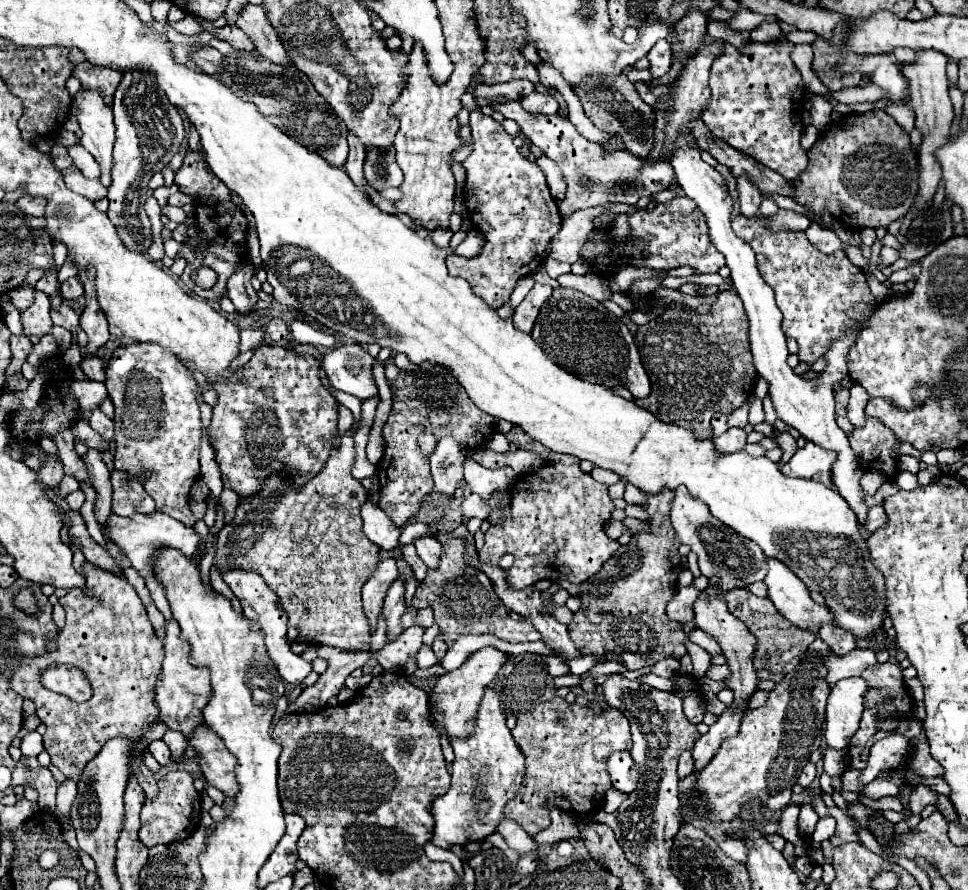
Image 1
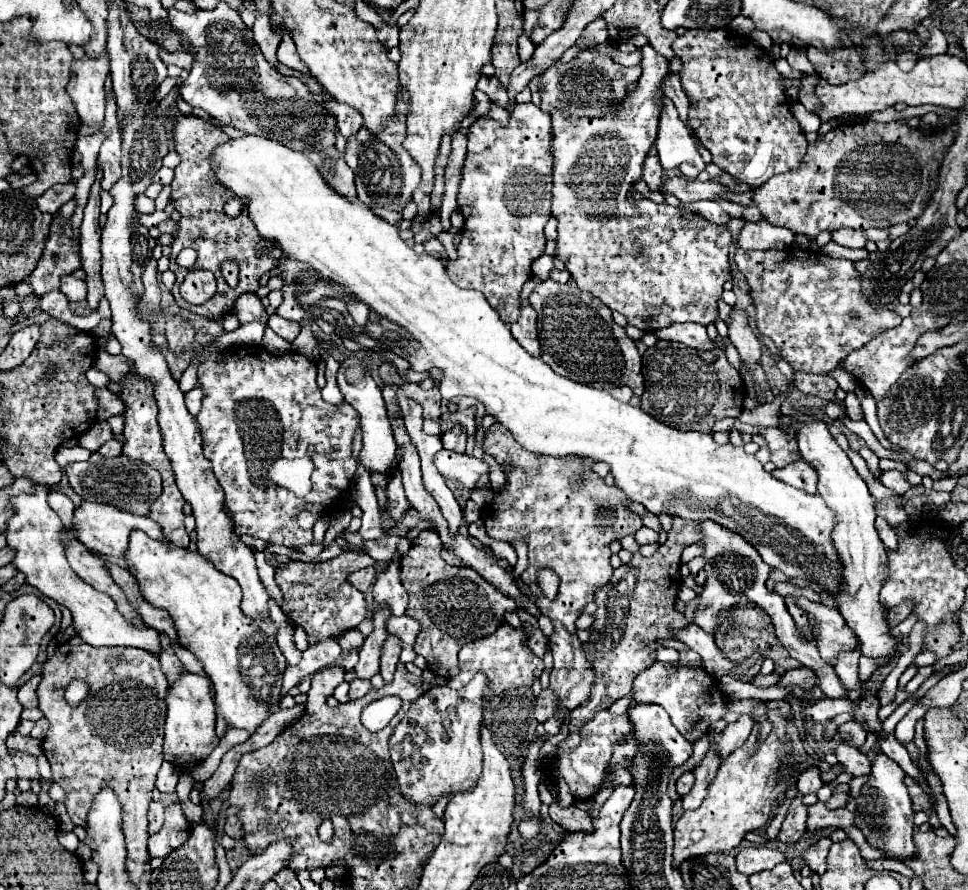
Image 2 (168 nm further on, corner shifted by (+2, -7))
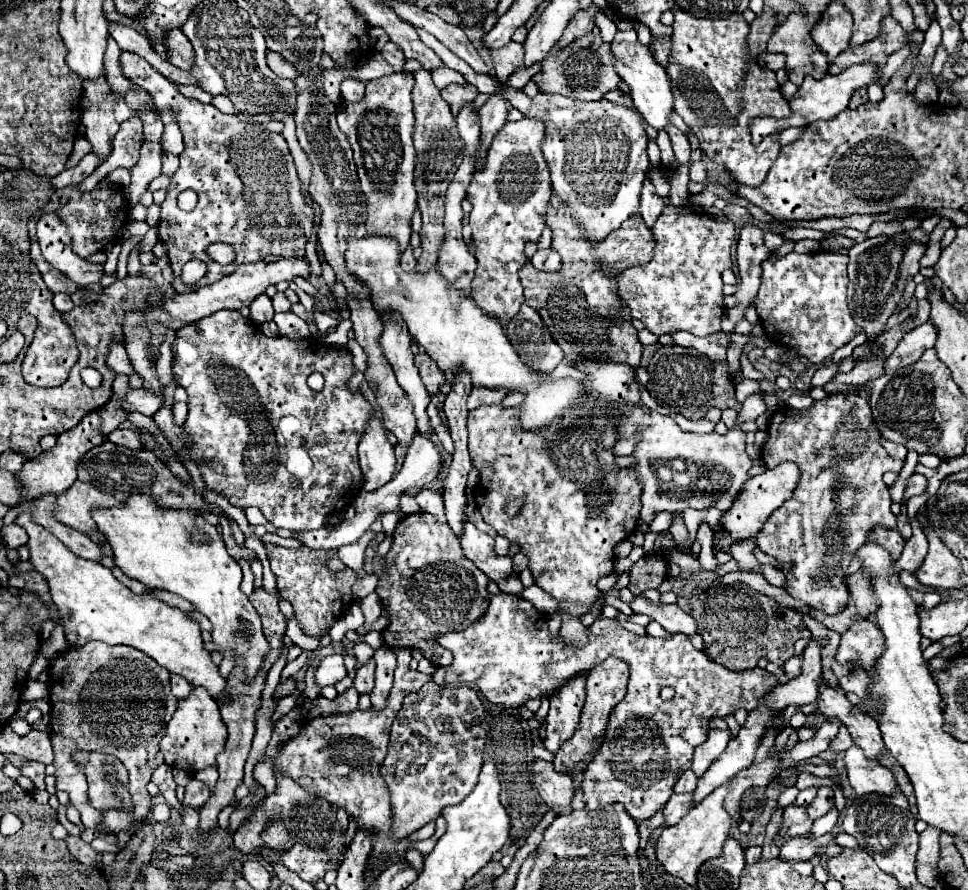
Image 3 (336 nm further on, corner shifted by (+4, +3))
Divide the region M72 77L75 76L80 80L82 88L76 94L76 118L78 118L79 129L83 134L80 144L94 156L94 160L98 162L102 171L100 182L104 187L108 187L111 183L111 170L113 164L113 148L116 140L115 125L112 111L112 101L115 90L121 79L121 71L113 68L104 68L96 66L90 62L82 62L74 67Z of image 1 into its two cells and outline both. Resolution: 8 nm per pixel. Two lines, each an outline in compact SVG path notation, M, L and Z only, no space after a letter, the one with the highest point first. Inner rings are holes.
M82 62L74 67L72 77L80 80L83 88L96 89L102 93L105 104L112 107L115 90L121 79L121 71L113 68L96 66L90 62Z
M80 88L80 91L76 94L76 118L78 118L79 129L83 134L80 140L80 144L94 156L94 160L98 162L102 171L100 182L104 187L108 187L111 183L111 170L113 164L113 148L116 140L115 125L113 119L112 107L105 104L102 93L96 89Z

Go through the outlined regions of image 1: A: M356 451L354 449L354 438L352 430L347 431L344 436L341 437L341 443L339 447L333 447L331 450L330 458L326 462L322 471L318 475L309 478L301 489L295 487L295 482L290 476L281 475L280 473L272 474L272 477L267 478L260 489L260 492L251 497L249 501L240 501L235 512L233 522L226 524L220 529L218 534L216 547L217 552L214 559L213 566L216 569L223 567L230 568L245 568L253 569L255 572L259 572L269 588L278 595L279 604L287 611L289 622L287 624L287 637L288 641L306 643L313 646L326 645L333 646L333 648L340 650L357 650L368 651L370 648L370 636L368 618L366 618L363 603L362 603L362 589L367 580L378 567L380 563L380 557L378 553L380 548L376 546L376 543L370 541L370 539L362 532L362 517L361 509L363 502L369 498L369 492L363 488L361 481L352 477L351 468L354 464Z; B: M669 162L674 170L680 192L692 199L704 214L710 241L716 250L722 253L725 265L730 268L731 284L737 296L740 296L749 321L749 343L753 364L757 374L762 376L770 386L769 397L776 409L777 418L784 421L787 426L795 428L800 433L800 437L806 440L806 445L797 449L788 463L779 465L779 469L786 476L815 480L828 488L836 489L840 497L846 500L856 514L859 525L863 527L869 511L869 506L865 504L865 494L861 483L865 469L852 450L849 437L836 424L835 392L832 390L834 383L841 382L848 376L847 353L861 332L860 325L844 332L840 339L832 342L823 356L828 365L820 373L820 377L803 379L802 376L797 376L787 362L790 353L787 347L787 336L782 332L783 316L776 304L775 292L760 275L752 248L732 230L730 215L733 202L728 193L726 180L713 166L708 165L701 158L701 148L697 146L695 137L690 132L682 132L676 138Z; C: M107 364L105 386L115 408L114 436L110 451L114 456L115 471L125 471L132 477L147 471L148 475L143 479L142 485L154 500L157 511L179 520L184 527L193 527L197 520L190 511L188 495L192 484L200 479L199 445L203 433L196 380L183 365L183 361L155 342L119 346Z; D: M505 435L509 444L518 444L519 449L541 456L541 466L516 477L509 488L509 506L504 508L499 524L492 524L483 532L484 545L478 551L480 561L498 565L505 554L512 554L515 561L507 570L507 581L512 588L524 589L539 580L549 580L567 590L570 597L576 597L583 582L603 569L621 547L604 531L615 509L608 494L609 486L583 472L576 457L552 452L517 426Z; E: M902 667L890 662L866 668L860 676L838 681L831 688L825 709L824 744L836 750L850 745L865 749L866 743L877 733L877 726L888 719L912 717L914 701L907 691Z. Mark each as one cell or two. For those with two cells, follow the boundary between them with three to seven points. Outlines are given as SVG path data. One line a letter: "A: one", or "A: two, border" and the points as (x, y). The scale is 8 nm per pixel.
A: one
B: two, border (806, 443), (812, 442), (835, 455), (830, 470), (833, 487)
C: one
D: one
E: two, border (860, 675), (868, 687), (863, 694), (863, 712), (860, 723), (850, 739), (851, 744)

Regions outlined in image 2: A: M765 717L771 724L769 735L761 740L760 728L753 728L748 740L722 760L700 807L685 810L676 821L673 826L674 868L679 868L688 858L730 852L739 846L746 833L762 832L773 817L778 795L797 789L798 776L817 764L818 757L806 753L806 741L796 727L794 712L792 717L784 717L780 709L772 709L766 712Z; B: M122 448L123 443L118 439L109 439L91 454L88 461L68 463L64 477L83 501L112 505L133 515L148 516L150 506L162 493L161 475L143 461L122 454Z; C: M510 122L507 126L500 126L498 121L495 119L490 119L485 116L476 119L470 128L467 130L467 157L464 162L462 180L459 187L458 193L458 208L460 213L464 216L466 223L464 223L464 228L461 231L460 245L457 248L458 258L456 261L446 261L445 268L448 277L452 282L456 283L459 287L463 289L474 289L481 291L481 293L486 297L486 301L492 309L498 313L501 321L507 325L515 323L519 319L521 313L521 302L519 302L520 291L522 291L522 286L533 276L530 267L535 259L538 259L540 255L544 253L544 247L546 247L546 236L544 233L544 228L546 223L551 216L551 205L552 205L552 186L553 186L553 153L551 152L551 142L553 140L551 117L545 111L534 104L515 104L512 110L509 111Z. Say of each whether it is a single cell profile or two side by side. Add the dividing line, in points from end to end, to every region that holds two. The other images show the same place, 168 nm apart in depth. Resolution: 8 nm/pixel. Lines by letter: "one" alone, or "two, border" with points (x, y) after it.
A: one
B: two, border (95, 453), (97, 452), (107, 457), (121, 454)
C: one

